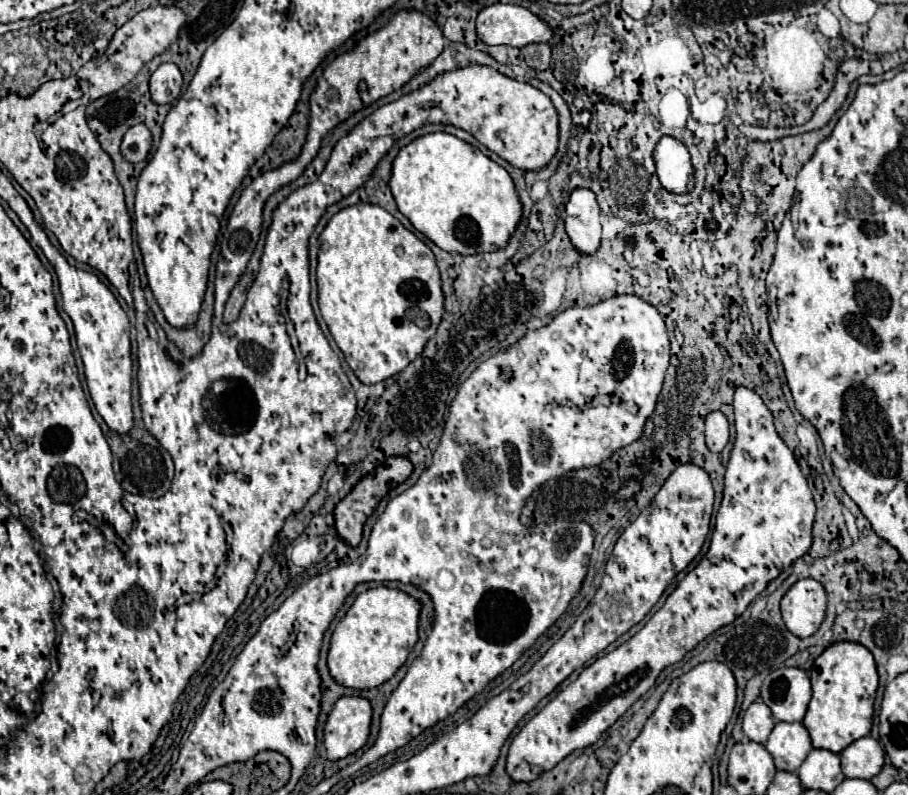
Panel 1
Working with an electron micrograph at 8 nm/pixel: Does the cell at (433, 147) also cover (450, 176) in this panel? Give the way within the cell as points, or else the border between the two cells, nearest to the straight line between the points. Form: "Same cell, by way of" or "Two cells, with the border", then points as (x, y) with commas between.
Same cell, by way of (438, 162)

